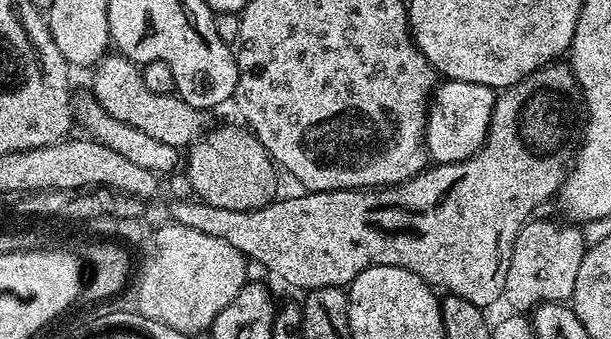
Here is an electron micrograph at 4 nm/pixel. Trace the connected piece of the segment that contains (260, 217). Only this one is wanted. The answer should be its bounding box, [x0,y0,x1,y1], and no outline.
[169,62,583,310]

